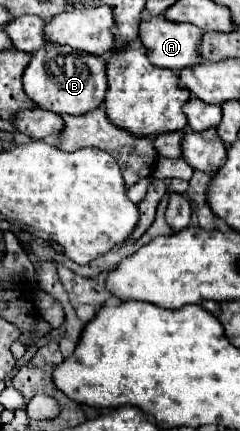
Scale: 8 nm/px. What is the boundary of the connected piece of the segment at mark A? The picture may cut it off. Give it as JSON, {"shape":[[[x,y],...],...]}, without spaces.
{"shape":[[[151,16],[139,22],[139,38],[147,48],[149,62],[159,68],[181,72],[185,66],[201,62],[197,52],[201,30],[193,24],[177,24],[163,16]]]}

